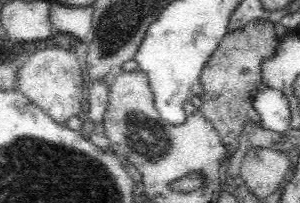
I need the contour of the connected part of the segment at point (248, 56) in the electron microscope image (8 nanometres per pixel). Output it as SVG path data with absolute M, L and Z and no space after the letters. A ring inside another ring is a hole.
M253 20L246 26L228 31L220 40L220 45L202 68L199 82L202 84L201 113L219 132L225 152L232 155L238 148L238 138L248 122L248 110L253 108L250 92L262 84L261 65L264 60L272 58L278 48L280 29L268 20Z

